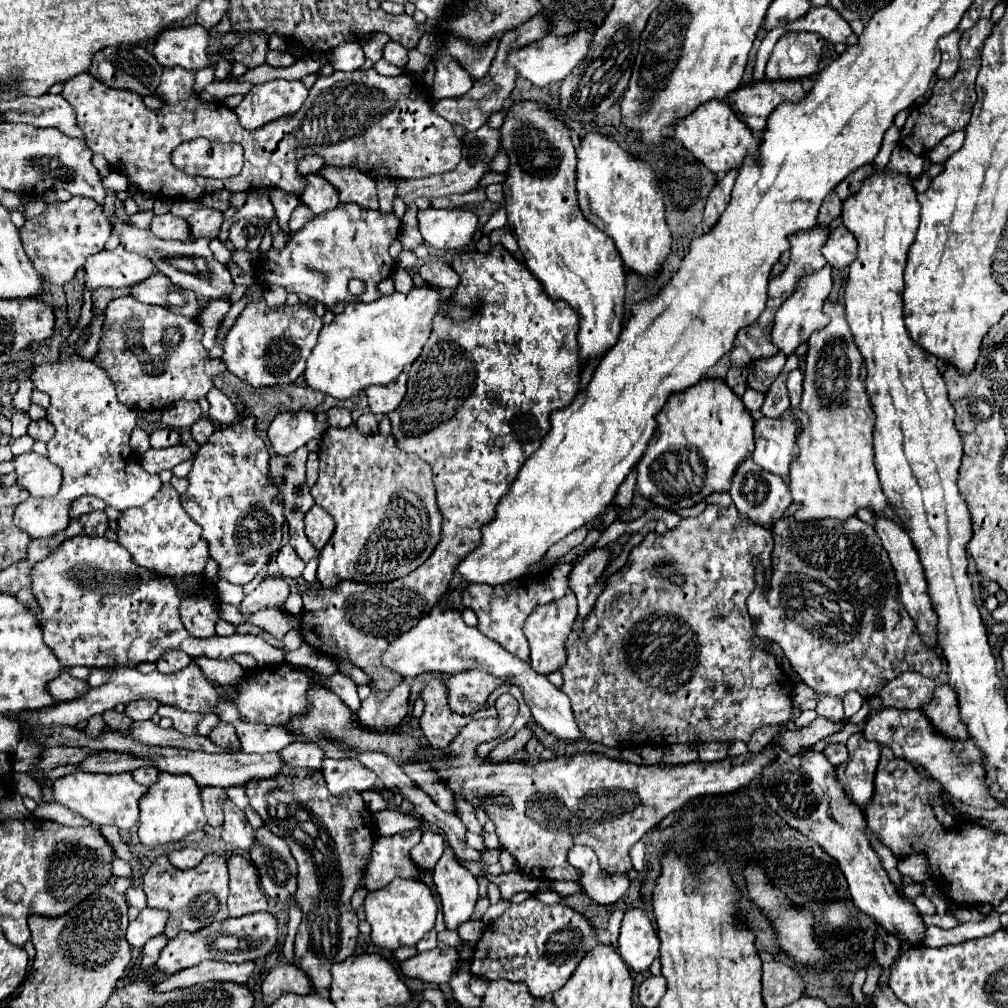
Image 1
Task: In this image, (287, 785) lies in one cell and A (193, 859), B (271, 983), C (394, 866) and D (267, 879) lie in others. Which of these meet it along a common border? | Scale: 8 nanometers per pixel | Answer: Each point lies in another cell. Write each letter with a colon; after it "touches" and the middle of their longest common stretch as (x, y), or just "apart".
A: apart
B: touches (304, 973)
C: touches (369, 858)
D: touches (290, 853)

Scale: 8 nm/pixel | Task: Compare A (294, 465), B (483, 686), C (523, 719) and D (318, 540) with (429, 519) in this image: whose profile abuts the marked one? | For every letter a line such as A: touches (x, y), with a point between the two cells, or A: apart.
A: touches (311, 496)
B: apart
C: apart
D: touches (333, 520)

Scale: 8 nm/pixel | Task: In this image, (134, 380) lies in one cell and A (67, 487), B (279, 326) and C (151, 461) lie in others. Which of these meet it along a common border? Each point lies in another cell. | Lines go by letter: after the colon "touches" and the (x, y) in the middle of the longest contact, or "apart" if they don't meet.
A: touches (114, 388)
B: touches (225, 364)
C: apart

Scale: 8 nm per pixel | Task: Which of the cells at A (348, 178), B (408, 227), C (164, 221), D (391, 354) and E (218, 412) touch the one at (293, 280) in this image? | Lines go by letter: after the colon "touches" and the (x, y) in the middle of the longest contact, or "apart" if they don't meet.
A: touches (358, 206)
B: touches (399, 229)
C: apart
D: touches (359, 301)
E: apart

